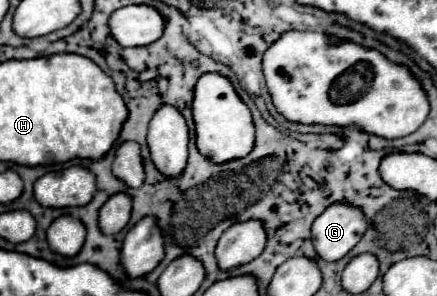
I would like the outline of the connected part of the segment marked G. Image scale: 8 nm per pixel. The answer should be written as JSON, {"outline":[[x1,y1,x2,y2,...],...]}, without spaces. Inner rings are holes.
{"outline":[[331,204,311,228,317,256,327,262,341,260,365,234,367,220,359,208]]}

